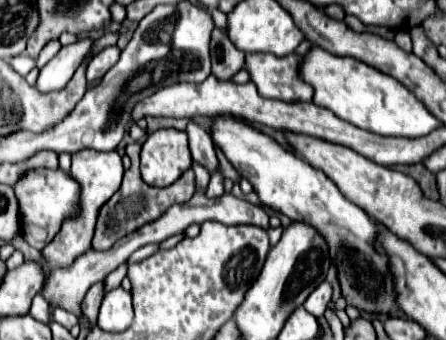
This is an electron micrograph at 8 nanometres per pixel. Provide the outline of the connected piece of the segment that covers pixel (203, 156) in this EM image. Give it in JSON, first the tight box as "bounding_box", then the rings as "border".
{"bounding_box":[186,121,218,171],"border":[[[188,121],[186,133],[188,133],[188,139],[190,139],[192,157],[198,163],[202,163],[208,171],[214,171],[218,167],[218,159],[216,159],[214,143],[212,143],[212,137],[208,135],[208,131],[202,125],[198,125],[194,121]]]}

